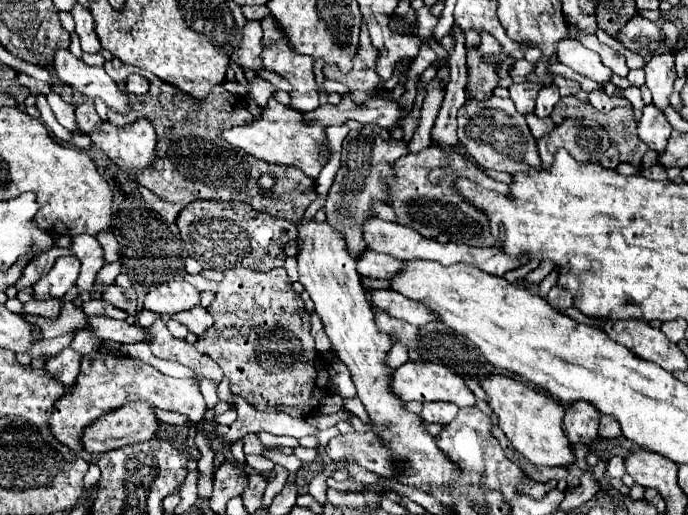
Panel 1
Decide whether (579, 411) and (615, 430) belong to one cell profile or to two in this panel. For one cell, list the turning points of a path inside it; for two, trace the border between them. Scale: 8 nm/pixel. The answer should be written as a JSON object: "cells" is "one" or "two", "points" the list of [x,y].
{"cells":"two","points":[[599,440],[598,427],[602,415]]}

